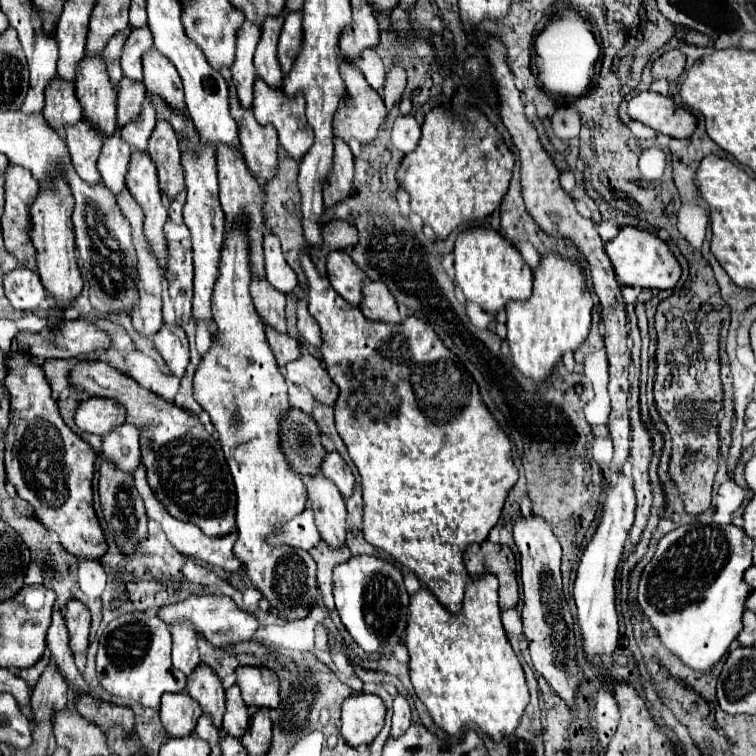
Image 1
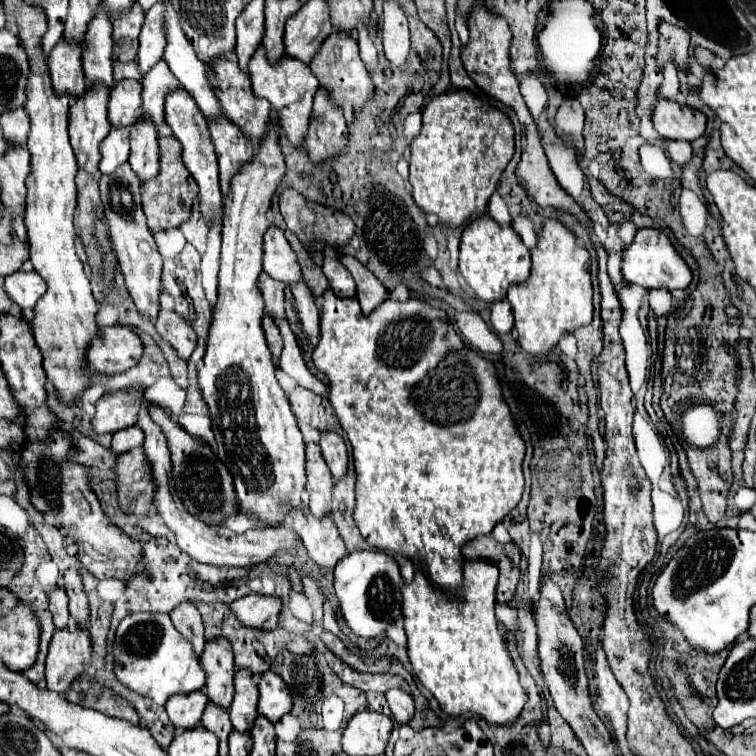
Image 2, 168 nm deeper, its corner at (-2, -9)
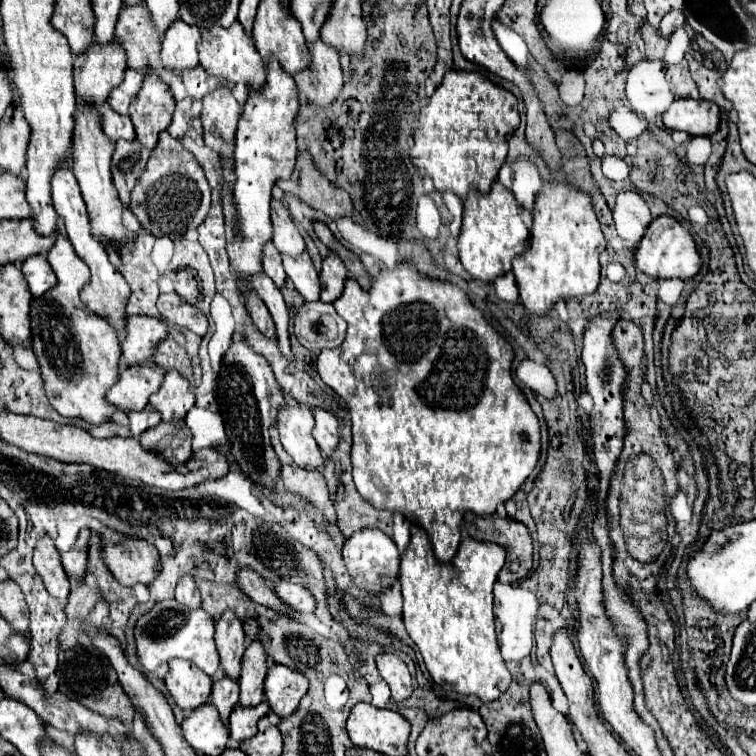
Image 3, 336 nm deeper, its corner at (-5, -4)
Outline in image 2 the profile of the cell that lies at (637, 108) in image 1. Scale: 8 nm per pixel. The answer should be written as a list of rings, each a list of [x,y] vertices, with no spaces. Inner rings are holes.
[[[658,100],[650,118],[654,130],[666,140],[692,142],[706,130],[706,116],[700,110],[670,100]]]

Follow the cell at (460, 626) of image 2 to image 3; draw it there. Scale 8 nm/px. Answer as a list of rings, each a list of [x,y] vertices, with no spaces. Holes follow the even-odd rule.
[[[411,523],[411,541],[405,553],[401,555],[399,567],[399,583],[403,591],[403,623],[409,637],[419,647],[433,681],[447,691],[475,693],[481,701],[499,699],[499,695],[505,693],[511,683],[511,673],[499,653],[493,615],[493,583],[497,581],[497,573],[501,571],[503,563],[505,549],[501,549],[501,545],[479,543],[471,537],[461,541],[451,561],[441,563],[433,553],[427,533],[419,525]]]

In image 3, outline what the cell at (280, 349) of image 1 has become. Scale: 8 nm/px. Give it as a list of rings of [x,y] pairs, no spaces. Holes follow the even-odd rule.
[[[249,293],[249,301],[245,301],[245,307],[253,319],[253,323],[257,325],[257,329],[265,335],[265,337],[275,337],[275,323],[265,307],[265,303],[257,297],[257,293]]]

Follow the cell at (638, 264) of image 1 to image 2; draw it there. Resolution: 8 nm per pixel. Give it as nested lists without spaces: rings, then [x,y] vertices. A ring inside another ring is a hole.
[[[652,228],[638,230],[634,236],[634,242],[624,250],[622,274],[628,284],[638,284],[646,290],[652,290],[652,288],[666,288],[668,292],[686,290],[692,282],[692,272],[686,266],[686,262],[680,258],[680,254],[674,250],[674,246],[670,244],[670,238],[664,232],[658,232]]]

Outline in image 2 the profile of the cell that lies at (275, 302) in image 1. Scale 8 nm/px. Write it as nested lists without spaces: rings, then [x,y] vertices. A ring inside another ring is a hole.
[[[264,272],[258,278],[258,290],[264,296],[266,314],[270,318],[284,318],[284,288],[286,286],[282,282],[274,282]]]

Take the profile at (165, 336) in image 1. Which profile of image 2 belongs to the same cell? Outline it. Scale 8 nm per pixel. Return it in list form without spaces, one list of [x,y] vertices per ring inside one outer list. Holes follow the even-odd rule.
[[[160,310],[154,326],[182,360],[190,358],[190,354],[196,348],[196,332],[190,328],[190,324],[186,324],[176,312]]]

